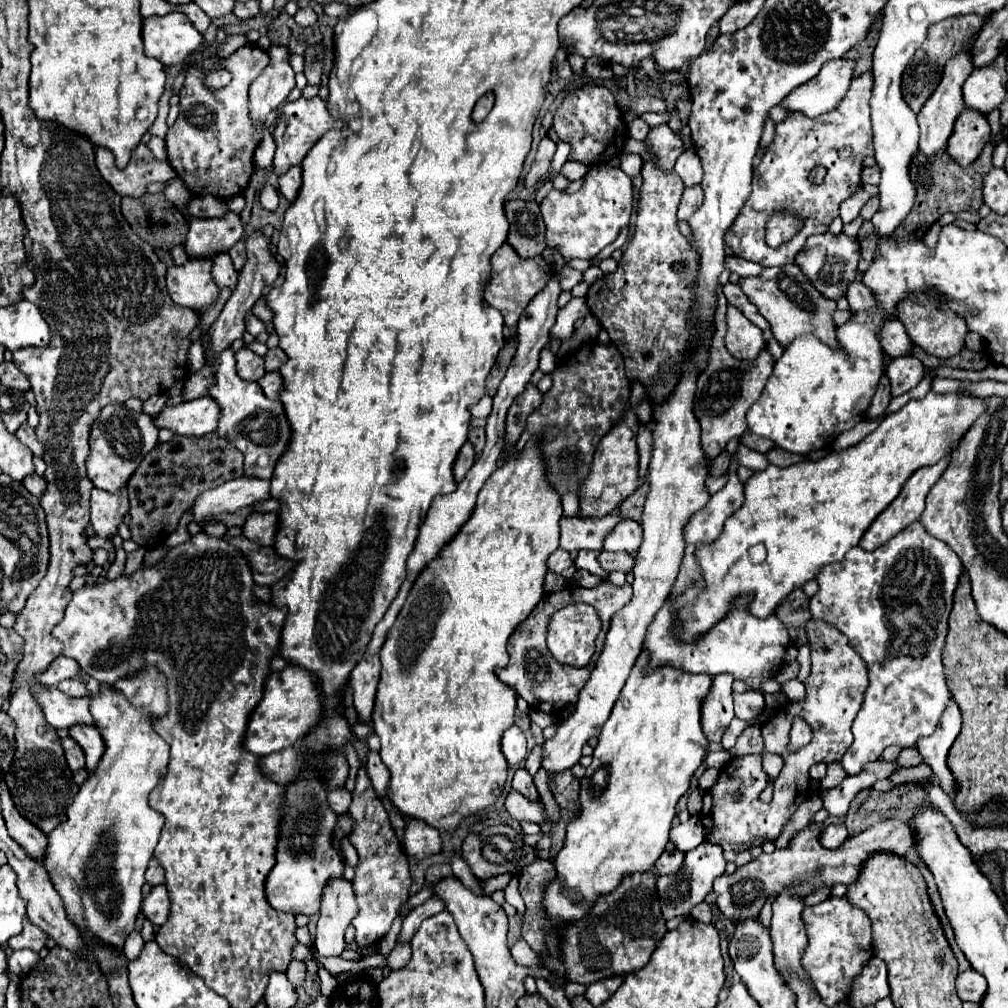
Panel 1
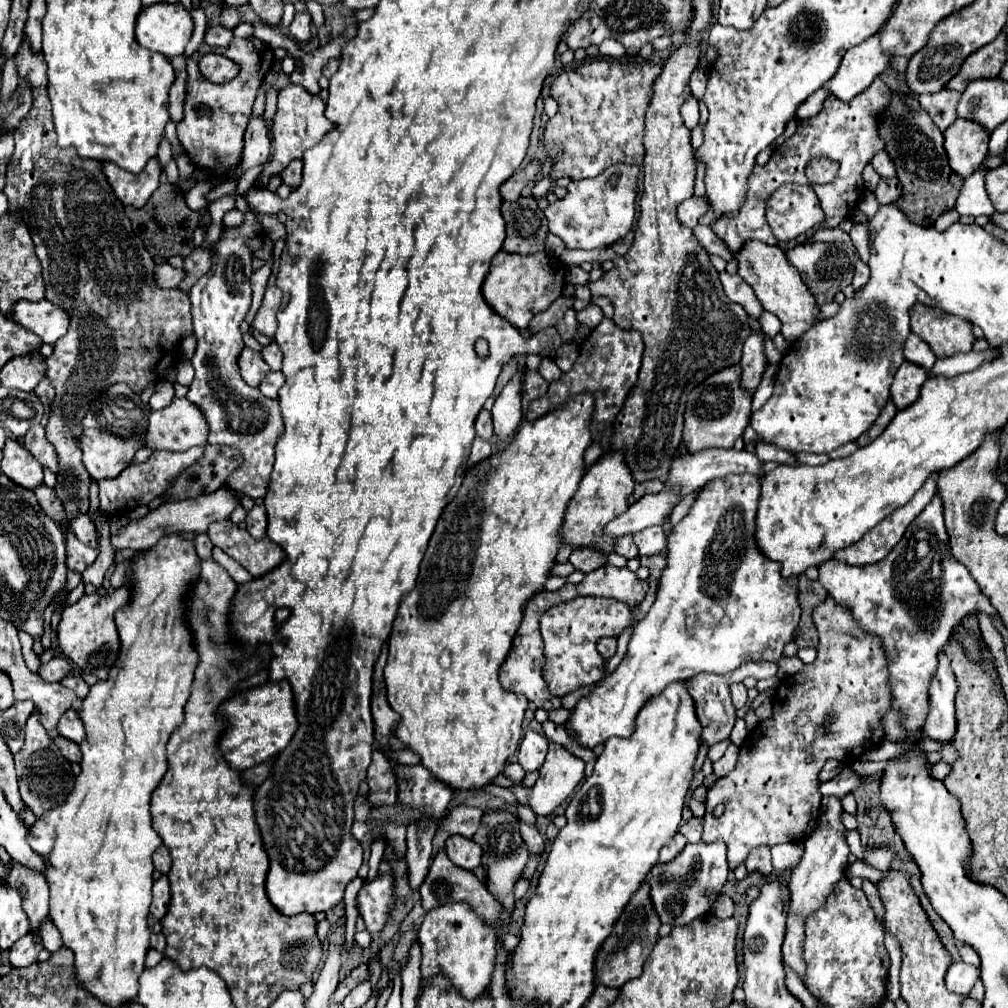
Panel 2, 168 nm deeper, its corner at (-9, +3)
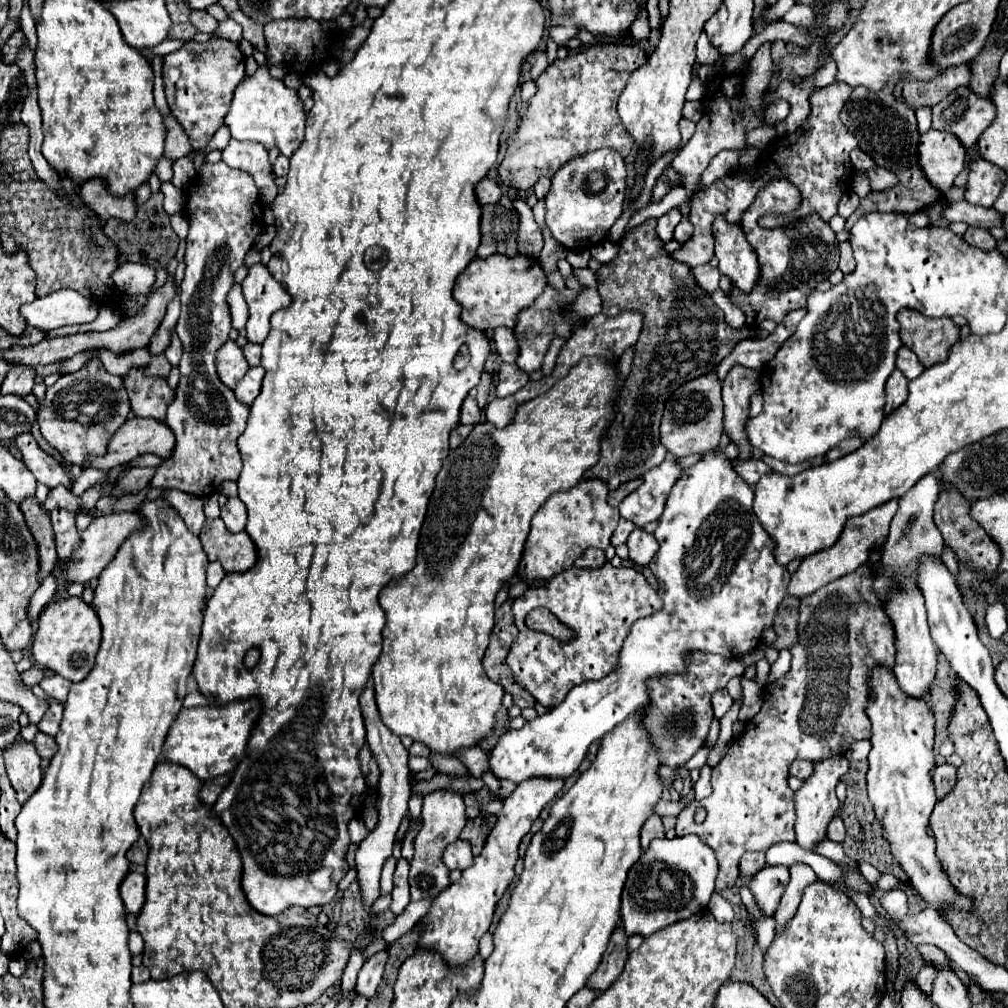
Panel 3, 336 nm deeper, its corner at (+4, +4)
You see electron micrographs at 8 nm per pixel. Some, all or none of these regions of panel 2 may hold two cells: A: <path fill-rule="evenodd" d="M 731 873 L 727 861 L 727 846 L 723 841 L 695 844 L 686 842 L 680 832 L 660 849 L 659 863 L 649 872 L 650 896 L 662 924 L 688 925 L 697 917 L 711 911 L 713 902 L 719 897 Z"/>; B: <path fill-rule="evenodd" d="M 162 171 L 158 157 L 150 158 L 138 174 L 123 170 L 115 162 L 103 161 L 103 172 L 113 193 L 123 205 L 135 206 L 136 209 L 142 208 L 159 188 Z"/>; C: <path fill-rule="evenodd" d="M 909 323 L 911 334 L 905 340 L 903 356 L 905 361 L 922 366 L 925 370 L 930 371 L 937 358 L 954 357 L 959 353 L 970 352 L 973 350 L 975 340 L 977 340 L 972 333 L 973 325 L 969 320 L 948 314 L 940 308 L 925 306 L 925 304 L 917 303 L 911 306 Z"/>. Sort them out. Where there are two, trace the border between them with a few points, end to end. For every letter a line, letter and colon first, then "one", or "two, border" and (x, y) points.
A: two, border (686, 842), (683, 848), (670, 861), (659, 863)
B: one
C: two, border (911, 333), (915, 333), (931, 349), (936, 358)

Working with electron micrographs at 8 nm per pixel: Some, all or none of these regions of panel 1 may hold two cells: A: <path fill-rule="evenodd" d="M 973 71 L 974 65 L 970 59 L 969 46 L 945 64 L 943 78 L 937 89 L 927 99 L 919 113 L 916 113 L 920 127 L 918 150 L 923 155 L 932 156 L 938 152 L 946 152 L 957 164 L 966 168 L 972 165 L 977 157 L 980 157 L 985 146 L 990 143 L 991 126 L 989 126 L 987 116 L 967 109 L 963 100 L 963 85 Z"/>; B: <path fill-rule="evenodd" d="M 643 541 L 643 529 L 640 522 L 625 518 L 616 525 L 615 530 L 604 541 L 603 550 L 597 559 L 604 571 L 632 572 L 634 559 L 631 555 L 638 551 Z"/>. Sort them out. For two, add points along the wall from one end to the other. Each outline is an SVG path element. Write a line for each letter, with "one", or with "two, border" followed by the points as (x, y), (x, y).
A: two, border (966, 108), (956, 117), (952, 130), (946, 140), (944, 151)
B: two, border (603, 550), (626, 551), (630, 554)

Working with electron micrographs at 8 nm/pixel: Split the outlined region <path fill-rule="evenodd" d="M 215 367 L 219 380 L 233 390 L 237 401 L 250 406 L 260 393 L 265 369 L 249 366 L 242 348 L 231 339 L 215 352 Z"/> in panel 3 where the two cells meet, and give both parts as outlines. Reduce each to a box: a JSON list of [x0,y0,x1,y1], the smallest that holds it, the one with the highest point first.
[[215,339,250,390],[233,366,265,406]]

